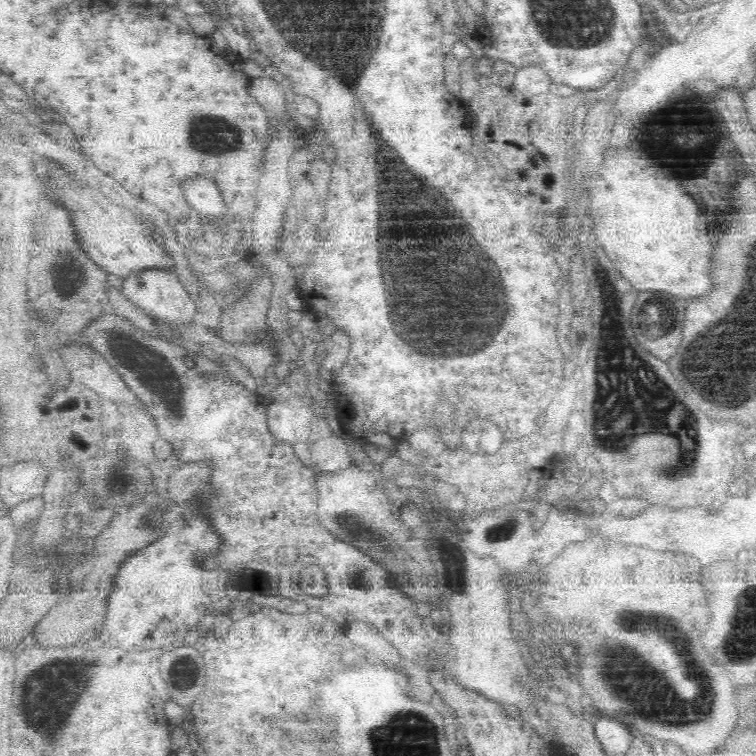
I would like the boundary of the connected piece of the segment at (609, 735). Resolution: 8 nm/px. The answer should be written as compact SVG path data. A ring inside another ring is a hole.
M593 715L592 720L595 735L609 754L626 752L636 737L632 727L624 724L616 716Z

